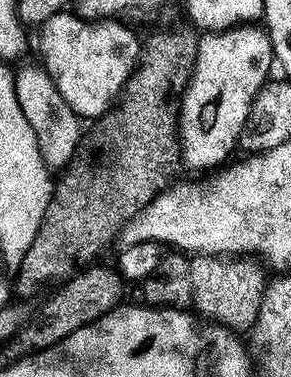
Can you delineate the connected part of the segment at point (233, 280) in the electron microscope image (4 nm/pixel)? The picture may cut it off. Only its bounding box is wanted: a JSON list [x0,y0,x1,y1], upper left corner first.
[191,258,264,341]

